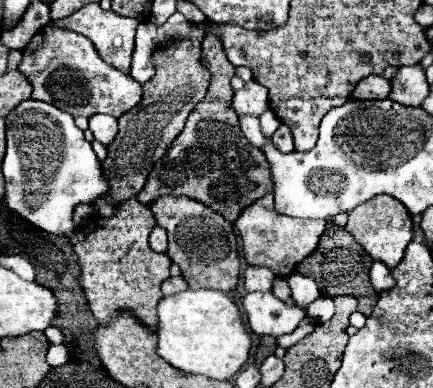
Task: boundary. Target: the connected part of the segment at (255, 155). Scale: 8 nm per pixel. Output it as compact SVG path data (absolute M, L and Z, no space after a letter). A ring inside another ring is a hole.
M211 32L205 36L201 48L203 64L211 72L207 96L189 114L185 128L173 140L169 152L153 166L153 172L137 200L141 200L141 204L151 204L159 196L187 196L213 208L225 220L235 222L249 204L273 188L273 178L265 154L255 150L249 140L241 136L241 128L237 124L239 118L231 108L235 90L229 80L235 74L235 66L227 60L221 40Z

